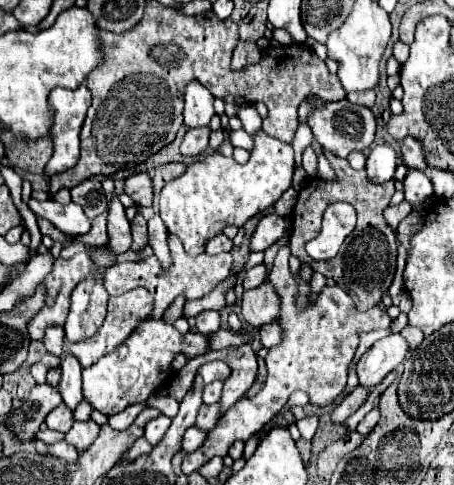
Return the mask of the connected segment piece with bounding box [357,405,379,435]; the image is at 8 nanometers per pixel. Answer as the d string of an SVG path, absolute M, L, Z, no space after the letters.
M377 405L359 421L359 425L357 425L357 431L361 433L361 435L367 435L375 425L377 425L377 421L379 421L379 409L377 409Z

